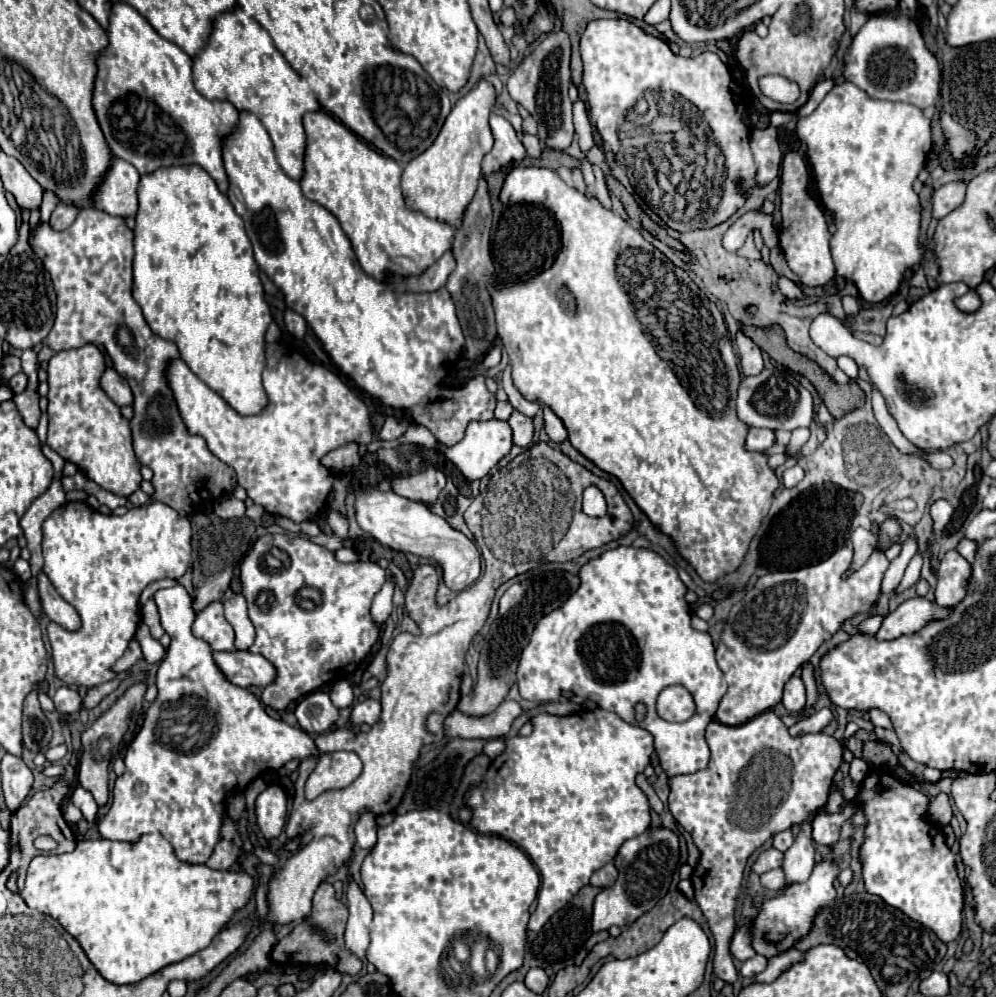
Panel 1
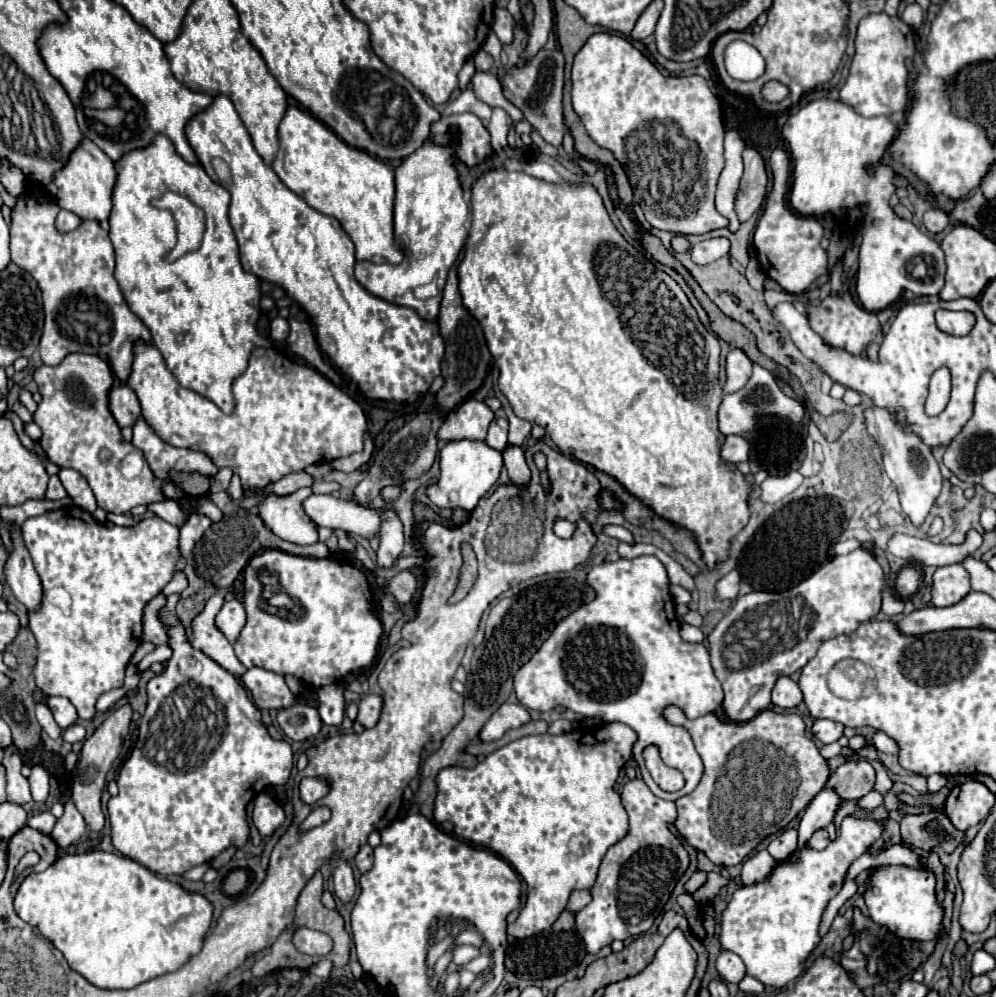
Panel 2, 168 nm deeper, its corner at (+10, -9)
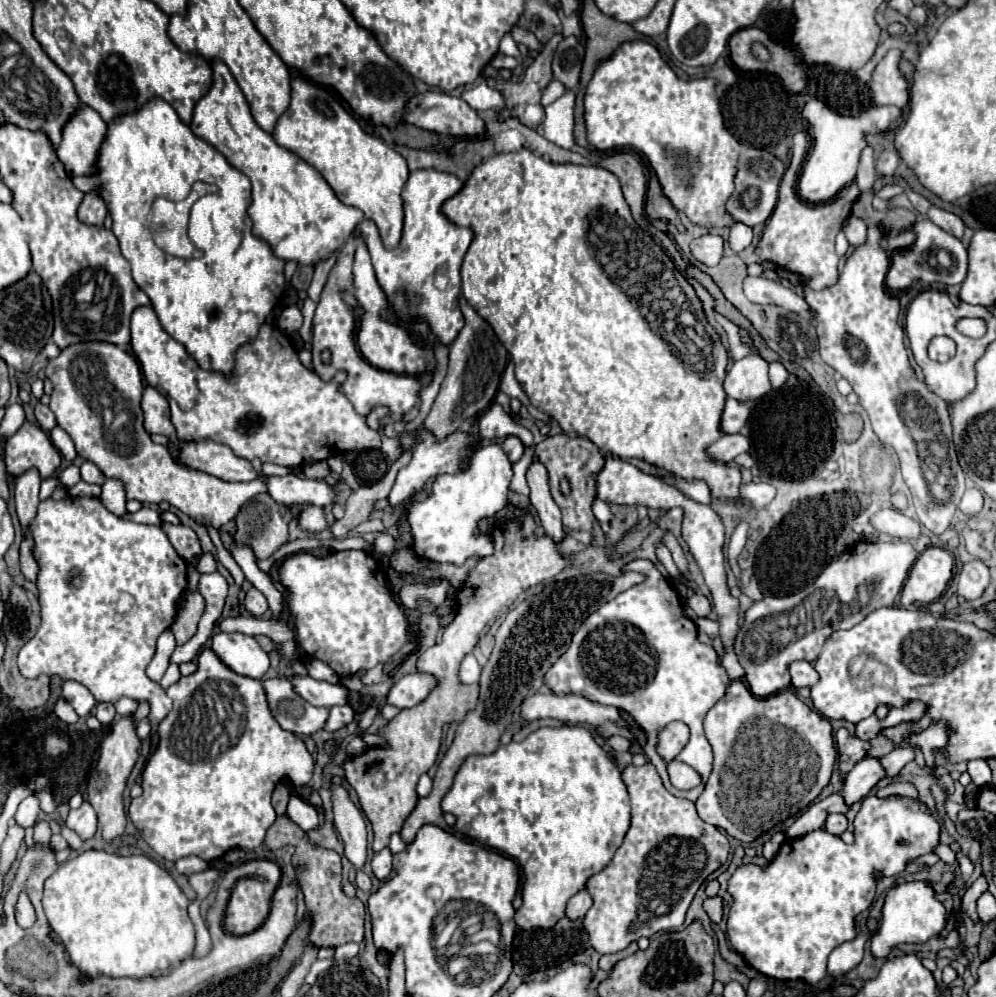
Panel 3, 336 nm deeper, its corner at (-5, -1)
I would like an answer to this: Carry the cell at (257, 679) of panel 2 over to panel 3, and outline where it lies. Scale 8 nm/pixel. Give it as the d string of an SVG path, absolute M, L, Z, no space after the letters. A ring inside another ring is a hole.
M290 677L294 689L298 695L302 695L308 703L316 707L334 707L334 705L348 705L350 703L350 691L344 685L332 685L326 681L316 681L312 677Z

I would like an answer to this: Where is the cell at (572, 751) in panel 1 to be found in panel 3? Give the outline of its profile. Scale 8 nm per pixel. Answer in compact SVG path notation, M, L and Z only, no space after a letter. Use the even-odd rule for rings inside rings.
M580 725L558 729L542 727L524 741L500 745L492 755L474 755L460 767L452 791L444 797L442 811L456 815L454 829L461 836L488 845L514 859L524 875L522 907L514 915L520 929L548 929L564 917L564 907L584 883L608 865L630 827L630 799L620 769L598 745L594 733Z

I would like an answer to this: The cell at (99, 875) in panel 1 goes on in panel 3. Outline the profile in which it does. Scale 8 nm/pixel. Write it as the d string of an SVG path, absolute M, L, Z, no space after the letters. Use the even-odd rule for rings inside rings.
M84 851L84 853L68 859L66 863L62 863L56 869L56 873L52 877L48 877L48 881L44 885L42 905L44 905L44 913L48 917L48 923L50 923L52 931L58 935L60 943L66 947L66 953L68 953L72 965L78 967L78 971L82 975L88 975L90 979L96 979L96 977L112 977L112 979L116 979L116 977L130 977L130 979L140 979L140 977L146 977L146 975L150 975L154 971L168 969L168 967L180 963L182 959L186 959L194 951L194 925L192 925L192 921L188 917L188 897L180 891L180 887L174 883L174 879L168 875L166 869L156 865L146 855L120 857L120 855L112 855L112 853L106 853L106 851Z

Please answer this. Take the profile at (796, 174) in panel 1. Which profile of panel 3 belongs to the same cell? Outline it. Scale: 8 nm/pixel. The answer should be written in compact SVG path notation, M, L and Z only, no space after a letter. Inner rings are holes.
M800 131L794 135L794 145L792 145L792 159L790 165L780 181L780 195L778 195L778 203L772 211L772 217L766 221L764 233L756 245L756 255L762 261L770 261L774 265L780 265L784 269L796 271L802 277L808 279L808 285L816 291L826 289L836 285L838 281L838 261L840 257L834 251L834 237L838 235L838 231L842 229L844 221L850 215L850 209L858 197L858 185L850 183L848 189L844 189L844 195L838 195L836 199L824 203L808 203L802 197L798 197L796 193L796 181L798 181L798 173L800 167L806 159L808 149L810 149L810 141L808 141L808 133Z

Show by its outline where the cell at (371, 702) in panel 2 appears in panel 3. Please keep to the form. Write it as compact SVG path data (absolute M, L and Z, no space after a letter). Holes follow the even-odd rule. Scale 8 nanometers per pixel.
M414 673L406 675L400 681L394 683L394 687L388 693L388 703L408 709L414 705L420 705L428 699L428 695L436 689L438 679L428 673Z

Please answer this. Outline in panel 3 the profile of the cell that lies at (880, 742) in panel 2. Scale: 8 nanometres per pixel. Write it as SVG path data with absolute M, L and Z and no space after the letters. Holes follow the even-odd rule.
M936 721L932 727L924 729L922 733L912 735L912 737L908 739L908 743L920 747L924 755L926 766L934 770L933 749L934 747L936 747L936 749L942 749L942 747L948 743L950 733L952 733L952 729L950 729L948 721Z

